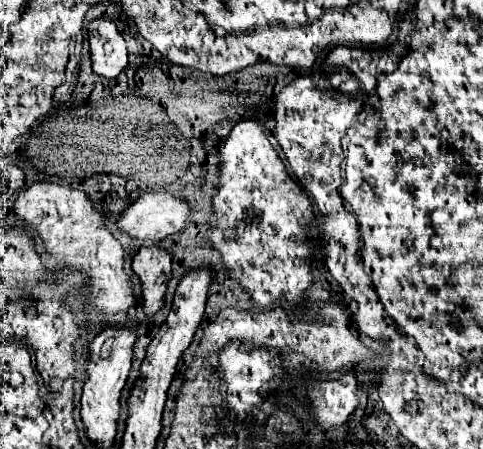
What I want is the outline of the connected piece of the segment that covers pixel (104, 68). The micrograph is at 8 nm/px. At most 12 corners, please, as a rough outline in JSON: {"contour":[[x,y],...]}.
{"contour":[[95,19],[87,33],[93,71],[115,79],[127,67],[117,25]]}

